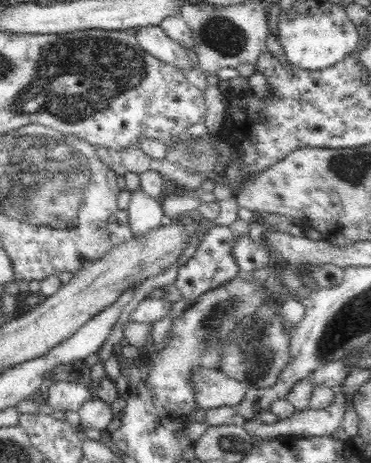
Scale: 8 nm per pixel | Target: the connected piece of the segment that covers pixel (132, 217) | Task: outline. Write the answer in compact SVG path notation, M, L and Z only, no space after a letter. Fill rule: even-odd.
M142 187L131 192L127 209L131 237L144 240L154 228L161 225L163 210L160 199L150 197Z

